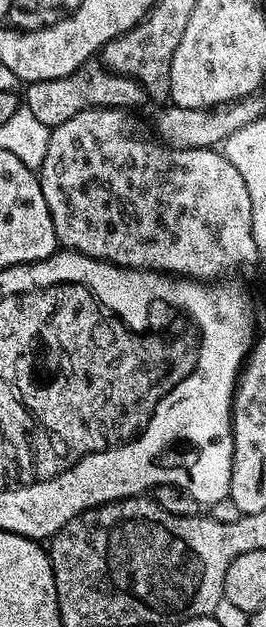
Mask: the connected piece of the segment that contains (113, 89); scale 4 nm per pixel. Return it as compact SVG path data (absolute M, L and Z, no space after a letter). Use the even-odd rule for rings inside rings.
M76 74L73 76L62 76L60 80L32 80L26 85L27 88L21 92L22 103L37 118L37 122L54 126L73 118L73 114L83 112L87 108L106 106L120 110L132 110L145 100L143 87L124 76L114 74L102 74L94 80L91 76Z

